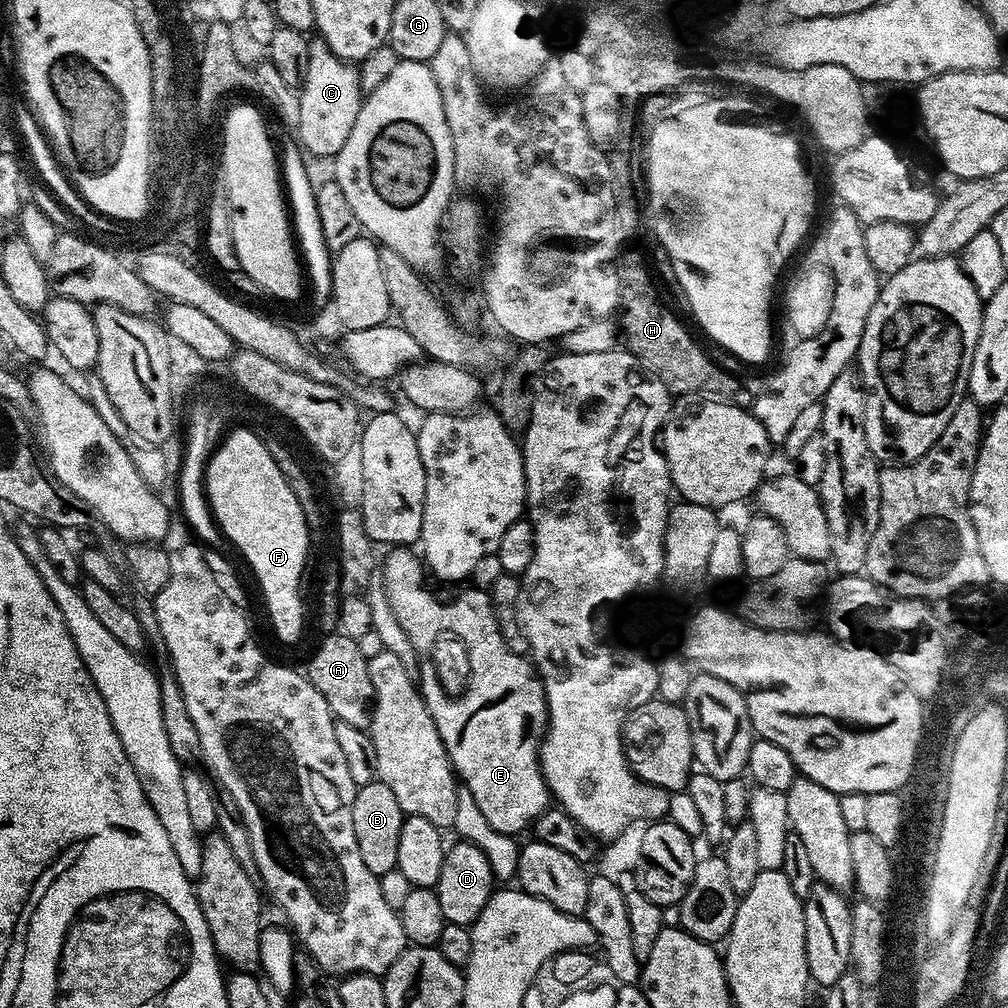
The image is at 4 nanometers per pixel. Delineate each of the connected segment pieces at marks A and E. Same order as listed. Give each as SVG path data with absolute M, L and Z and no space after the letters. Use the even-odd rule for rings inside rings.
M339 634L325 635L320 649L312 656L306 667L308 681L326 698L326 706L333 717L342 722L350 722L350 726L367 729L370 724L370 705L374 700L368 657L362 654L360 641L346 638Z
M396 546L391 549L388 557L382 560L382 576L384 572L384 592L388 595L388 604L392 607L392 612L396 615L396 620L400 623L400 628L404 631L404 636L408 639L408 644L412 647L412 652L416 655L416 668L414 664L414 679L420 689L420 696L424 699L426 710L430 710L430 718L434 718L434 726L444 743L444 749L448 755L448 760L452 764L452 770L456 773L459 783L466 790L470 790L470 798L482 810L482 815L486 817L486 822L494 826L494 830L505 832L508 836L516 836L524 827L535 825L536 820L550 806L550 793L548 783L544 781L544 775L540 769L540 741L544 739L544 733L548 727L548 703L544 693L544 683L540 681L540 674L536 671L533 661L527 655L510 650L506 646L506 638L500 629L500 617L498 609L492 603L492 597L487 591L481 590L476 586L470 587L469 592L464 592L457 598L453 604L443 604L430 589L424 585L424 576L426 577L426 568L422 563L421 557L412 553L413 549L408 546ZM441 634L451 634L459 638L468 648L468 657L470 658L470 678L468 687L459 694L449 694L442 690L442 682L438 682L438 674L434 670L434 658L432 649L436 647L436 638Z

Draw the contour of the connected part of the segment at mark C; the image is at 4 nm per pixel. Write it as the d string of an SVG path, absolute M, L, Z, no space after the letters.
M313 39L306 78L298 93L301 110L294 132L300 135L299 147L309 157L335 158L338 150L346 146L346 138L350 138L350 130L354 130L354 118L358 118L362 103L359 71L349 61L338 58L338 54L334 54L324 40Z

